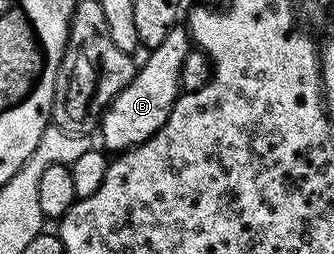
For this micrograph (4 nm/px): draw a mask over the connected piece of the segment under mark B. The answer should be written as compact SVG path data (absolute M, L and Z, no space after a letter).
M178 24L167 32L163 44L159 48L148 51L144 56L145 63L136 67L131 84L119 92L119 96L105 109L99 119L101 130L100 145L109 152L124 152L132 150L134 146L143 144L171 116L171 108L176 104L181 88L181 69L183 60L187 60L187 52L191 49L189 31L184 25Z

